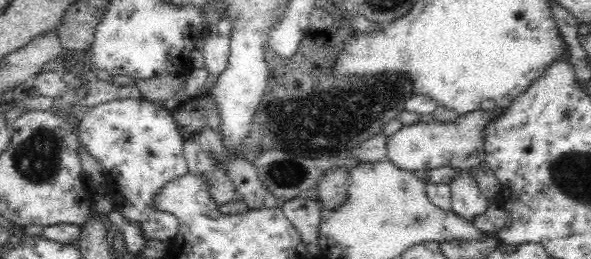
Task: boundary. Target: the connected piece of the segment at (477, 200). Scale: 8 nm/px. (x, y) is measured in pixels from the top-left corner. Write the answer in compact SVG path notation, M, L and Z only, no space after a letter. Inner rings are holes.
M459 168L454 170L456 173L448 183L451 193L451 210L470 222L476 215L486 211L488 202L480 192L474 173Z

